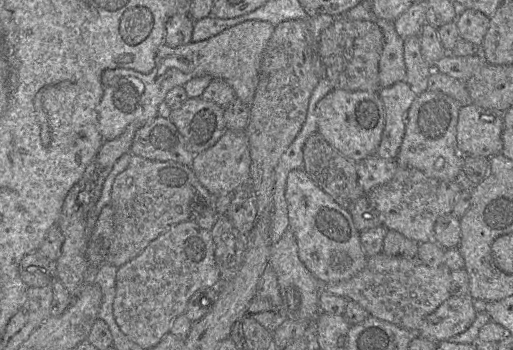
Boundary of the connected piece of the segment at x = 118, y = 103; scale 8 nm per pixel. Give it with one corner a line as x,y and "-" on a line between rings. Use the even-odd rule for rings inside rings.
249,20
225,29
200,42
170,47
162,44
155,55
155,66
148,74
128,68
104,70
101,75
103,96
98,105
99,132
104,141
119,137
131,123
141,125
158,116
158,107
174,87
193,78
211,76
227,82
236,98
251,106
258,83
263,51
274,31
274,25
262,20

